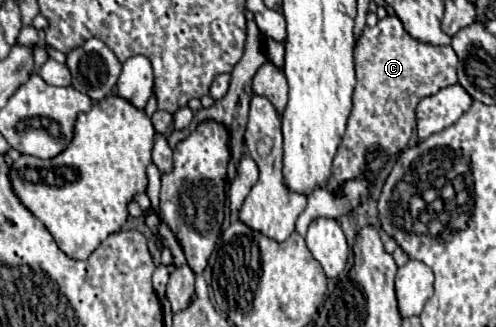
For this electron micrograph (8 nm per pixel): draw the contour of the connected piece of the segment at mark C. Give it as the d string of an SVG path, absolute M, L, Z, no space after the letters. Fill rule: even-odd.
M386 16L378 20L376 26L366 26L356 42L354 50L354 60L356 60L356 78L360 84L354 88L354 108L348 120L346 134L342 138L342 144L338 148L338 154L332 164L332 174L326 182L326 190L340 194L344 182L348 180L358 180L362 176L368 178L370 184L376 182L376 176L384 170L386 162L398 154L402 148L408 146L410 136L416 126L416 106L422 98L428 98L436 94L436 90L442 90L444 86L454 86L456 80L456 52L452 46L428 46L416 42L410 34L406 34L400 18L397 16ZM374 152L374 158L368 162L368 154Z

